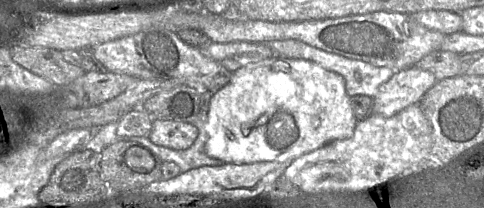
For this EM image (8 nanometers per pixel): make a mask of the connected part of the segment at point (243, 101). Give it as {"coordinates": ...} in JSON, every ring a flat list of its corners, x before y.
{"coordinates":[[273,57,232,72,230,81,213,92,205,123,205,152,225,163,291,163,329,142,352,137,357,122,342,76,308,60]]}

